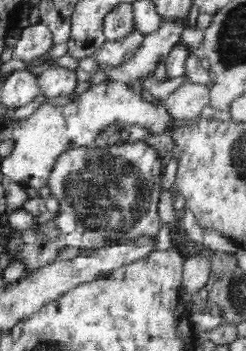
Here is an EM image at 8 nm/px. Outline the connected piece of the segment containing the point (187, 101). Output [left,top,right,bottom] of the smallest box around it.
[162,83,210,119]

